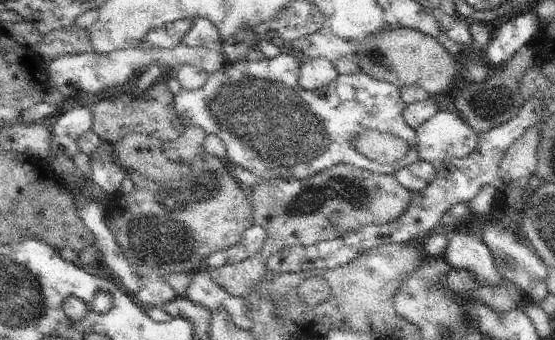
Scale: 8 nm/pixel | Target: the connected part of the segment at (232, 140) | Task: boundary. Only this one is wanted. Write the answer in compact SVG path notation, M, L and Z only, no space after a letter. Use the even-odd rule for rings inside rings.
M284 49L276 57L260 61L228 61L217 72L209 74L206 85L199 90L181 89L180 93L174 96L175 110L185 128L200 126L207 134L217 135L226 142L227 158L232 165L240 165L263 180L306 180L311 175L339 163L352 164L377 174L394 175L403 167L419 160L417 133L404 119L403 111L407 104L400 98L397 85L358 72L338 74L327 86L307 90L299 82L303 62L304 58L292 49ZM368 128L376 128L381 132L390 132L404 138L409 147L406 157L403 157L400 163L391 166L379 164L360 155L354 149L353 139Z

